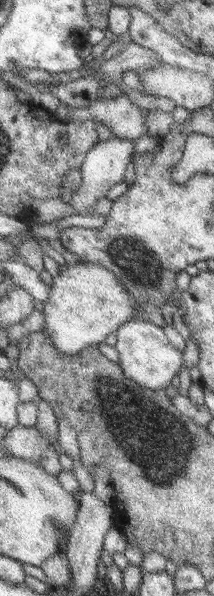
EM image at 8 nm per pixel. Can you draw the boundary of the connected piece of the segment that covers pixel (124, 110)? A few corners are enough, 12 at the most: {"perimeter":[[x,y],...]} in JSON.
{"perimeter":[[130,97],[74,108],[68,123],[95,118],[114,137],[148,134],[145,111]]}

